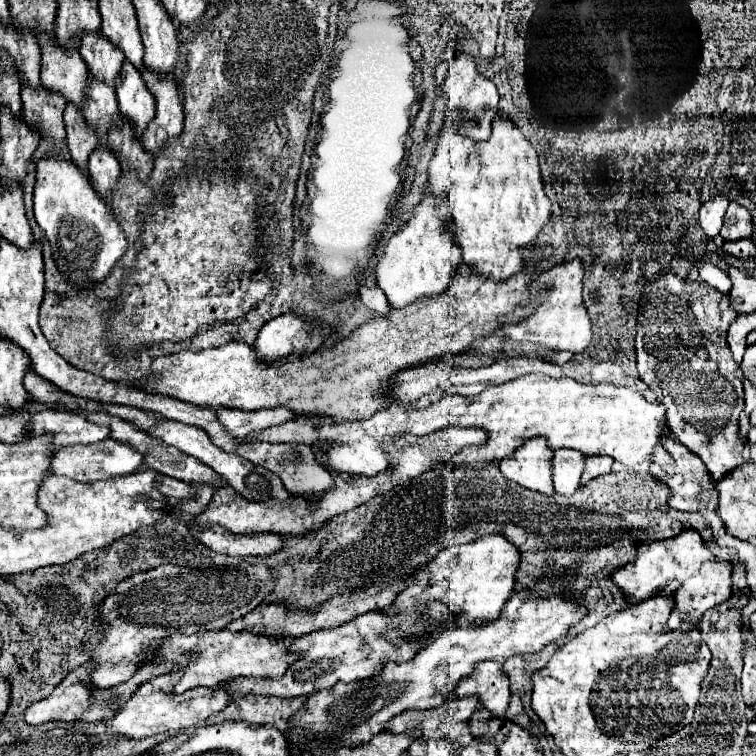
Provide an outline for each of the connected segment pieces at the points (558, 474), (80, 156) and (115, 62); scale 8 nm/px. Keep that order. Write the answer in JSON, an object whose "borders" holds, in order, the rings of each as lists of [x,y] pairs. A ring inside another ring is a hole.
{"borders":[[[[563,448],[563,452],[555,452],[551,462],[553,462],[555,492],[561,496],[571,496],[579,488],[579,478],[583,474],[585,456],[581,452],[571,452]]],[[[67,104],[63,120],[67,130],[67,148],[71,160],[87,174],[89,154],[95,150],[95,136],[87,132],[87,122],[83,120],[83,114],[77,108],[71,108],[71,104]]],[[[85,36],[83,44],[79,46],[79,54],[89,68],[89,74],[95,80],[115,88],[115,82],[117,82],[121,66],[123,66],[123,54],[115,52],[115,48],[111,48],[111,44],[107,44],[107,38]]]]}

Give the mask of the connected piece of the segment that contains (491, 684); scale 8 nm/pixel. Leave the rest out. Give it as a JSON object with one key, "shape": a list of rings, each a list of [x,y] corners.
{"shape":[[[495,662],[479,664],[479,668],[475,668],[475,672],[459,681],[453,693],[455,698],[477,694],[479,702],[481,702],[479,708],[489,710],[493,718],[505,716],[509,696],[511,696],[509,680],[503,674],[501,664],[495,664]]]}

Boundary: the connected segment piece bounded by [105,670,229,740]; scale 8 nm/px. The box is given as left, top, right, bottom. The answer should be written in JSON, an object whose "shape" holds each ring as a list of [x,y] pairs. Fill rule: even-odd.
{"shape":[[[169,672],[157,678],[151,678],[147,682],[143,682],[137,692],[121,702],[119,710],[115,712],[113,718],[107,718],[107,730],[115,736],[115,738],[147,738],[153,736],[157,732],[171,732],[171,730],[185,730],[185,728],[193,728],[199,722],[207,720],[209,716],[215,716],[217,712],[221,712],[227,704],[227,692],[223,692],[223,686],[215,686],[215,688],[195,688],[195,690],[187,690],[185,694],[171,694],[165,686],[175,686],[179,682],[179,676],[183,676],[183,672]]]}

